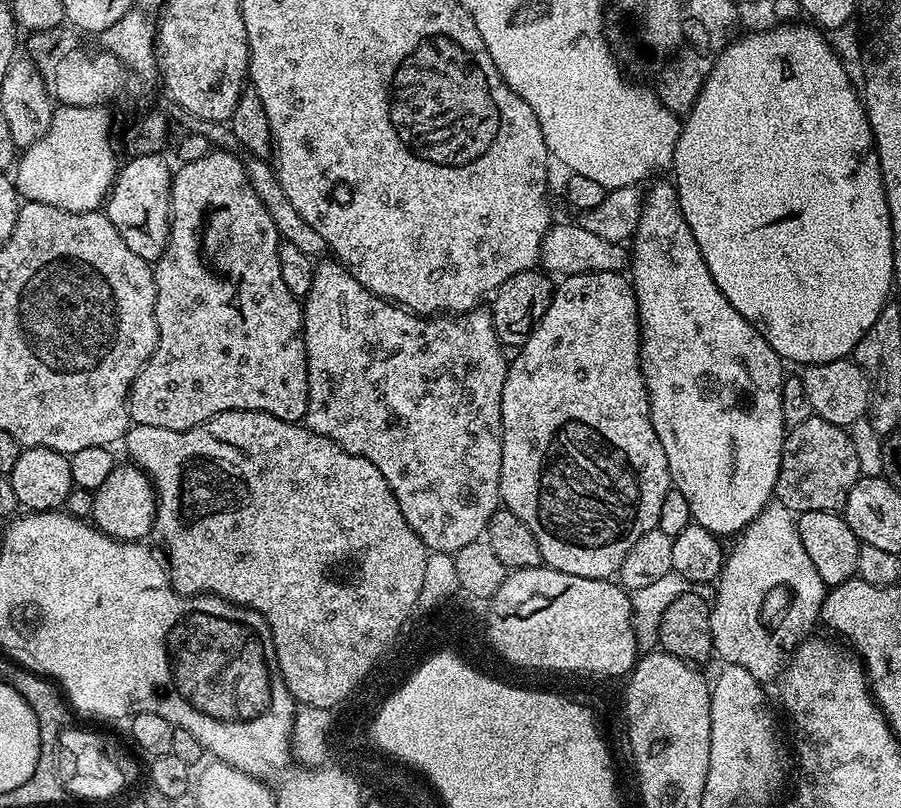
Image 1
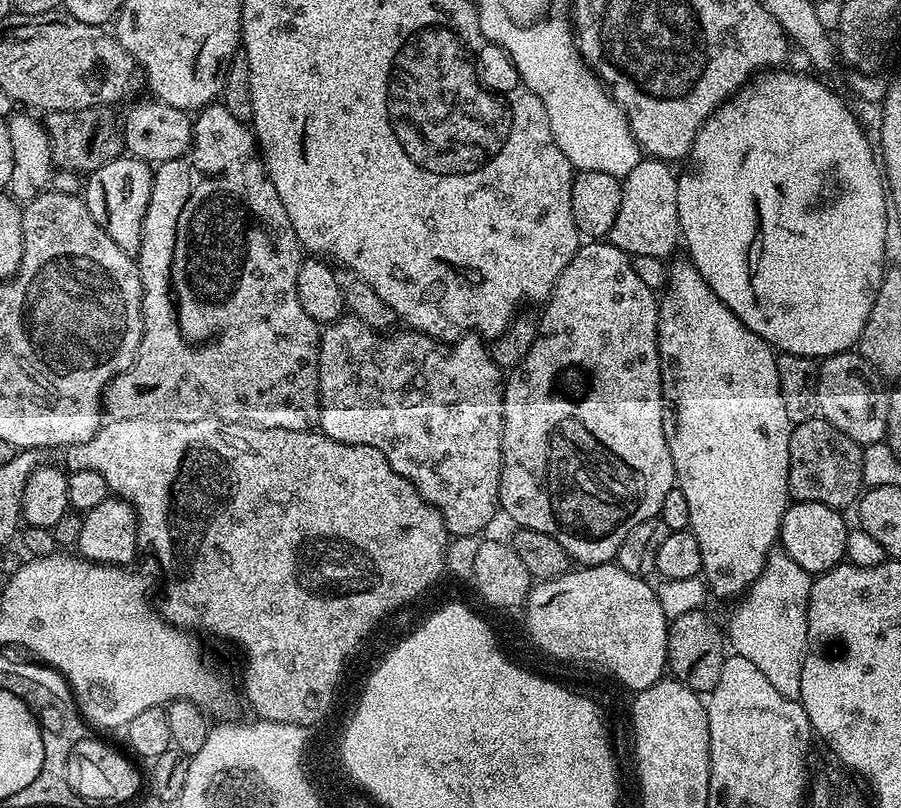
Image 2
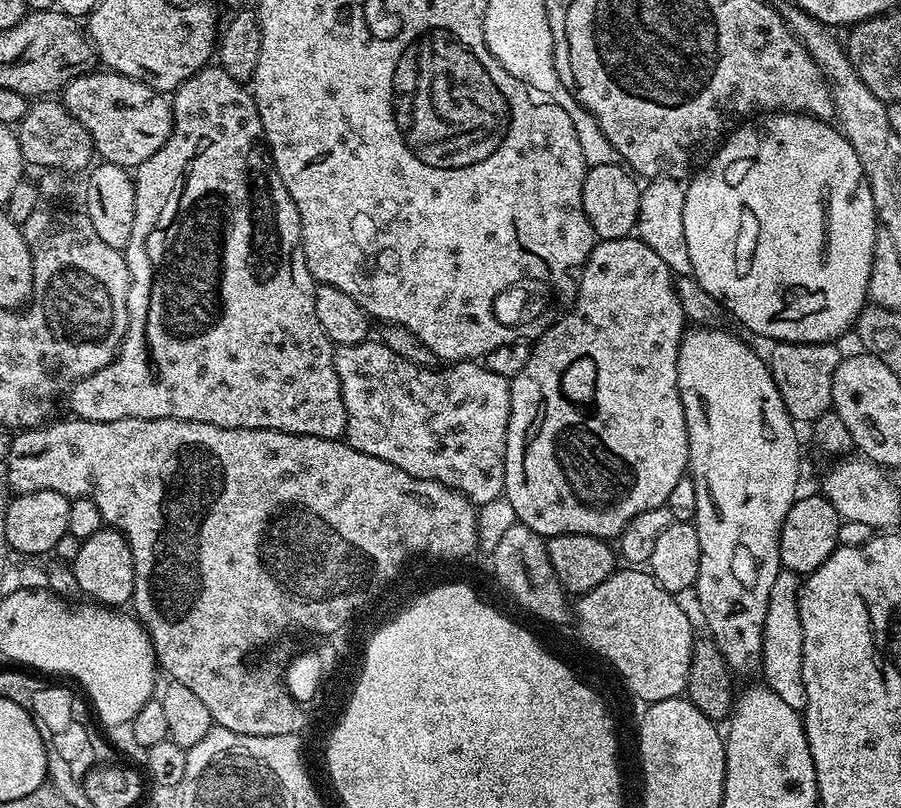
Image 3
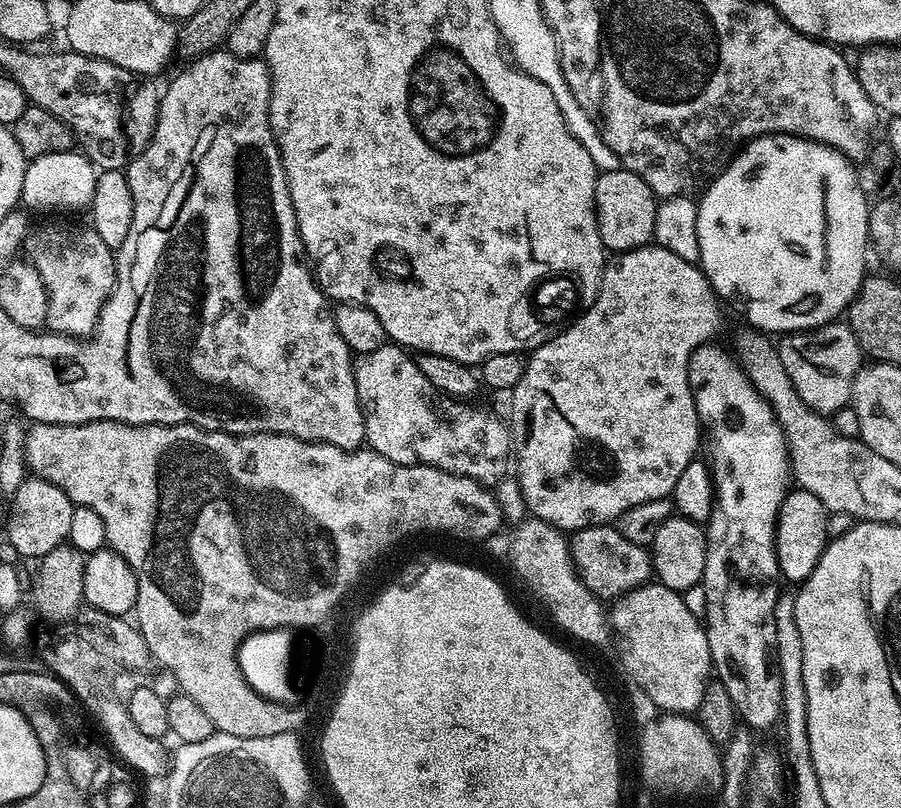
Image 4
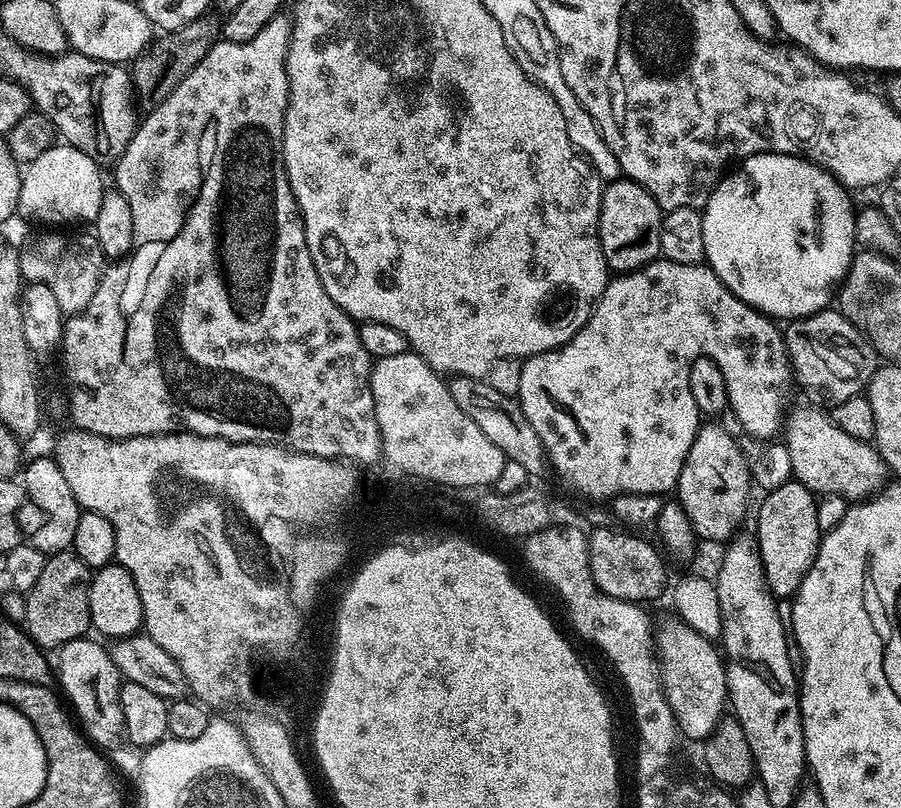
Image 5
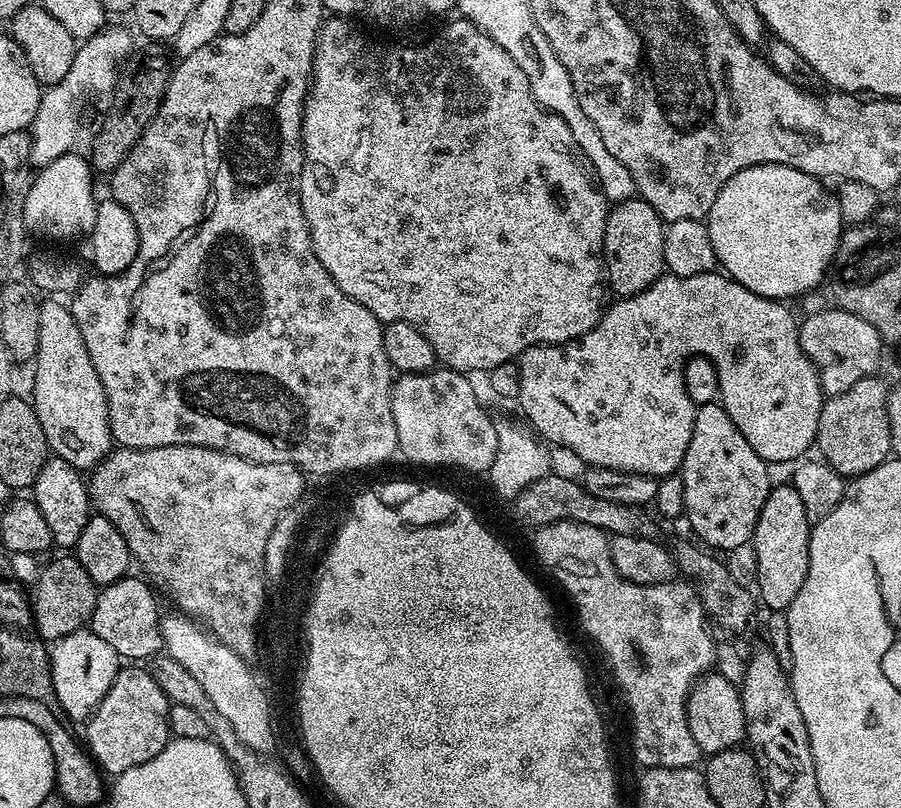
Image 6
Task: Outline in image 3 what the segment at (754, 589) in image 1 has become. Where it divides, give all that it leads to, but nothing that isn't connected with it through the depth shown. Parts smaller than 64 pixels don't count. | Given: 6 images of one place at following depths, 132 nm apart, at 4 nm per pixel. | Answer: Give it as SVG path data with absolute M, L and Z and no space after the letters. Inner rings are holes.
M782 570L770 589L770 602L766 606L764 637L762 638L762 677L763 683L786 706L795 712L803 713L806 702L806 686L802 682L802 622L798 614L798 598L802 580L795 572Z

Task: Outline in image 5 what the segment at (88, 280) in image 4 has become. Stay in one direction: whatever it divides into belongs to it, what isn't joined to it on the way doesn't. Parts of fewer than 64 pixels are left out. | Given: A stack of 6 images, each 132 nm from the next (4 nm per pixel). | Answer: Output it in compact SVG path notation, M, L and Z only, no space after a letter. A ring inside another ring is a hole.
M40 230L37 236L30 237L18 248L21 277L28 282L50 286L65 314L80 312L90 298L94 298L94 290L98 290L106 267L105 254L98 246L95 235L72 231L76 230Z

